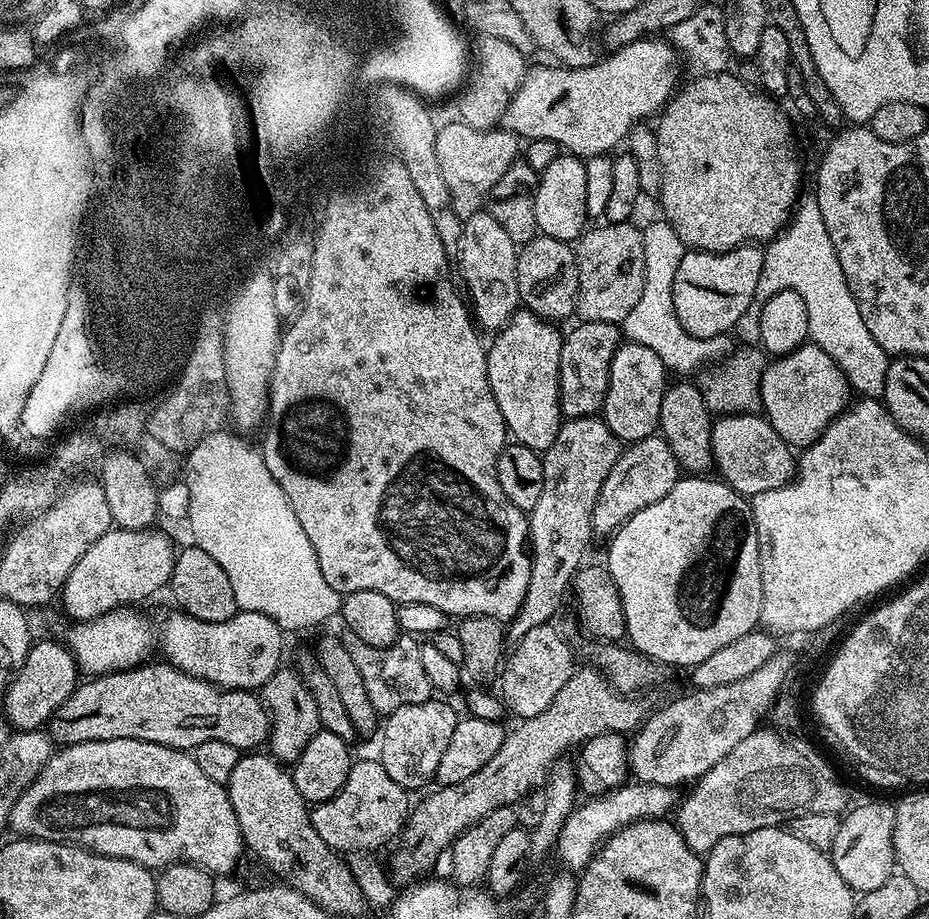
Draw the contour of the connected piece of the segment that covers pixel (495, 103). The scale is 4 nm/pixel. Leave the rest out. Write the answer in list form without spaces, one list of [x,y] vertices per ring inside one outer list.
[[[483,37],[479,41],[478,64],[480,69],[471,73],[470,79],[463,85],[460,96],[460,116],[463,123],[474,126],[474,130],[493,131],[503,121],[506,108],[520,89],[520,83],[526,75],[526,58],[510,42],[502,42],[502,38]]]

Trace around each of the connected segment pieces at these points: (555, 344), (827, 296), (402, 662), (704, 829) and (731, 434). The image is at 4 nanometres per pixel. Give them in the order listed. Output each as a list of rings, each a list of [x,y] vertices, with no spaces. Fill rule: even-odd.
[[[517,310],[510,322],[491,337],[487,345],[488,381],[502,410],[504,426],[513,441],[541,454],[554,446],[562,423],[560,415],[560,359],[562,332],[555,323]]]
[[[815,195],[806,196],[799,201],[783,232],[764,248],[762,275],[758,277],[754,304],[748,307],[742,318],[738,318],[734,336],[741,340],[741,345],[755,345],[760,334],[760,305],[782,290],[794,290],[794,294],[806,302],[806,314],[809,321],[814,322],[814,343],[830,354],[830,358],[834,358],[836,365],[844,371],[849,389],[853,393],[860,392],[856,394],[864,398],[883,397],[889,354],[874,342],[870,330],[866,330],[862,310],[858,310],[858,302],[854,302],[854,294],[850,294],[846,274],[842,274],[842,262],[838,262],[834,242],[830,242],[830,234],[826,231],[826,222],[822,222],[822,210],[818,210]]]
[[[351,634],[343,637],[348,647],[350,658],[354,658],[358,671],[362,673],[362,682],[366,682],[366,694],[370,694],[370,702],[377,714],[387,714],[402,706],[414,706],[418,702],[433,699],[433,684],[426,676],[419,654],[421,641],[415,636],[401,634],[393,644],[384,648],[375,648],[362,642],[362,638]]]
[[[768,726],[761,727],[752,732],[750,738],[742,738],[742,742],[738,742],[738,746],[734,746],[734,750],[730,750],[722,762],[718,762],[718,766],[711,768],[687,789],[688,797],[685,800],[683,797],[675,809],[674,823],[682,838],[686,838],[696,853],[707,854],[718,842],[722,842],[722,838],[746,834],[759,828],[784,826],[802,814],[840,814],[849,807],[848,792],[836,777],[831,762],[810,741],[799,740],[798,737]]]
[[[750,412],[724,414],[713,419],[712,463],[719,479],[745,498],[766,490],[778,490],[792,479],[797,465],[793,449],[780,437],[778,430],[774,430],[763,415]]]

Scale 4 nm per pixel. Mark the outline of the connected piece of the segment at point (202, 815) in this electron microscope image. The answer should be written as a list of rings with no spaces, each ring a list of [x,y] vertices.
[[[110,738],[109,740],[95,740],[94,742],[82,742],[61,747],[46,762],[46,766],[42,766],[38,778],[34,778],[34,782],[30,782],[30,786],[20,795],[18,802],[14,802],[14,808],[10,810],[8,826],[20,838],[73,844],[86,849],[87,852],[96,852],[100,856],[132,860],[135,864],[140,864],[149,870],[167,868],[170,864],[197,864],[199,868],[205,868],[216,878],[221,878],[220,876],[226,875],[227,872],[234,871],[236,863],[240,860],[240,855],[245,855],[246,852],[244,839],[238,826],[238,818],[234,814],[234,806],[230,806],[227,787],[206,778],[205,772],[198,766],[195,755],[179,748],[158,746],[154,742],[142,742],[138,738]]]

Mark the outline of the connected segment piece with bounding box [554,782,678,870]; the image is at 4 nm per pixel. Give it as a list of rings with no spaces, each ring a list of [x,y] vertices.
[[[625,782],[605,796],[593,796],[572,809],[556,839],[554,856],[565,864],[565,869],[582,870],[595,856],[601,844],[618,830],[639,820],[664,818],[677,807],[676,792],[666,786],[654,786],[639,782]]]

